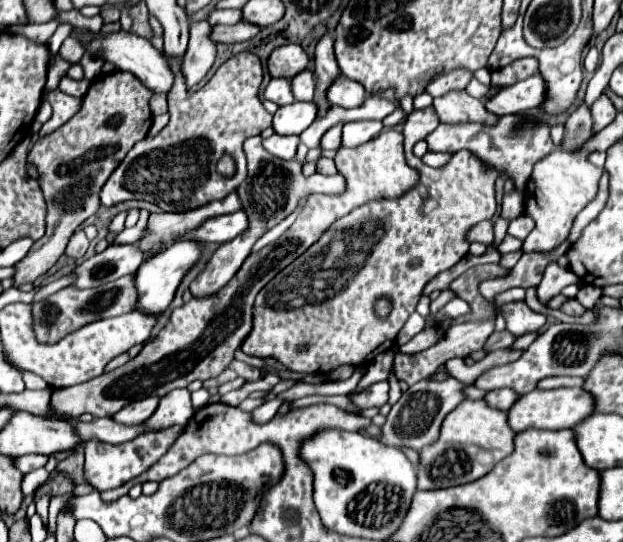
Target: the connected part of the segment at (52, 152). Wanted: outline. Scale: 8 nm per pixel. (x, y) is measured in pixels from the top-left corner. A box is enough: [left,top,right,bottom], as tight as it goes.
[16,71,150,287]

